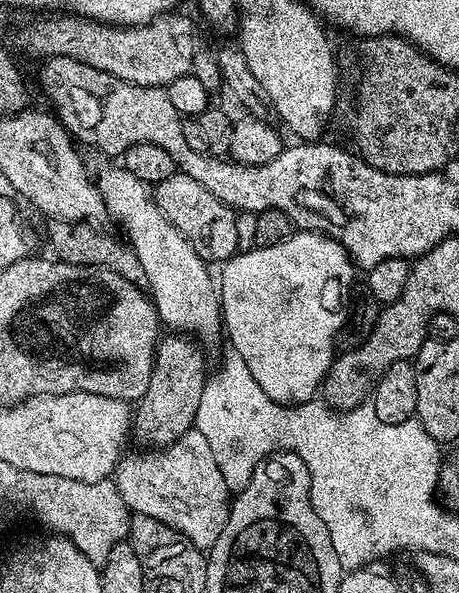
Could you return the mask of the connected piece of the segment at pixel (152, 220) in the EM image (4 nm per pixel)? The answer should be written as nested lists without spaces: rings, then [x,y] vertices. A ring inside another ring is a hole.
[[[115,163],[101,170],[99,177],[97,173],[97,184],[104,210],[123,224],[130,248],[134,249],[137,259],[141,259],[143,281],[151,300],[155,302],[160,322],[171,328],[168,330],[190,335],[200,342],[215,341],[221,337],[223,309],[219,305],[216,278],[207,270],[210,269],[208,262],[199,257],[185,235],[158,209],[149,186]]]

